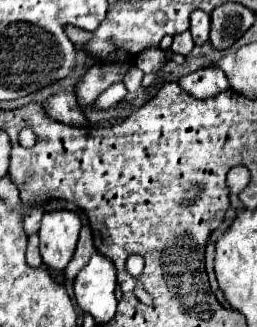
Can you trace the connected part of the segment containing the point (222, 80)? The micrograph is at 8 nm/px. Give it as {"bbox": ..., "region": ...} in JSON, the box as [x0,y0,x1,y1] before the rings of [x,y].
{"bbox":[178,68,230,98],"region":[[[202,68],[196,70],[188,76],[184,76],[178,82],[186,92],[190,92],[196,98],[206,98],[206,96],[216,96],[218,92],[230,88],[228,78],[220,68]]]}

